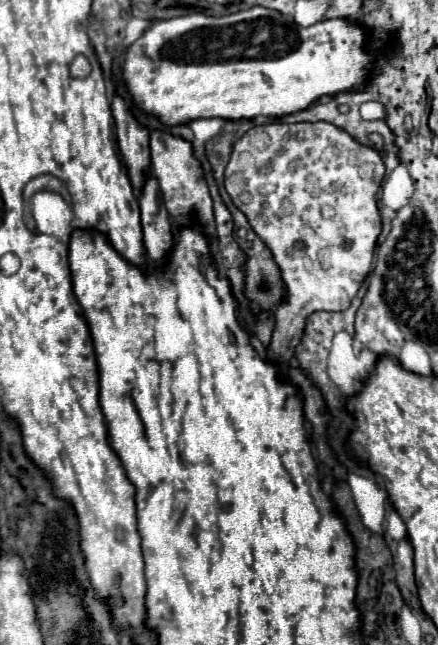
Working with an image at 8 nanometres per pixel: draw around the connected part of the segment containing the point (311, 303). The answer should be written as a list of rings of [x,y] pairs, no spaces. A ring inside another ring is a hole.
[[[330,122],[256,126],[234,144],[234,152],[230,156],[224,176],[226,192],[230,194],[234,204],[246,214],[252,230],[270,248],[274,262],[282,272],[282,282],[286,290],[276,310],[276,330],[272,334],[272,344],[268,348],[268,358],[278,362],[284,370],[288,370],[288,362],[294,356],[294,348],[302,338],[306,318],[318,310],[326,310],[326,312],[346,310],[354,300],[354,296],[358,294],[364,278],[368,276],[372,268],[376,242],[382,232],[378,190],[382,186],[384,174],[386,174],[386,166],[378,150],[360,144],[346,130]],[[290,226],[296,226],[298,250],[294,236],[288,232]]]

